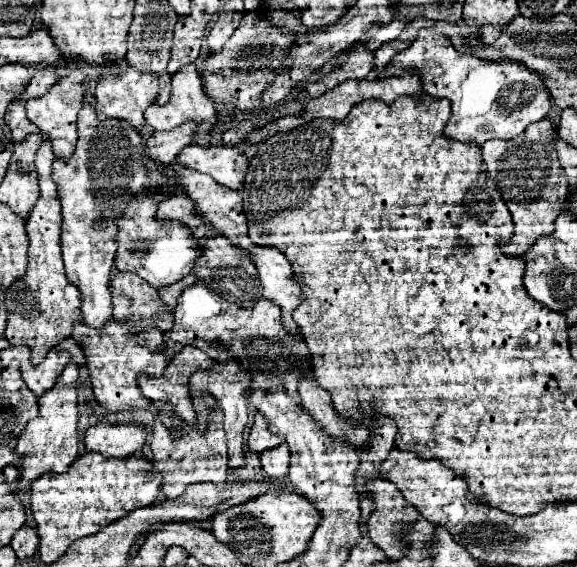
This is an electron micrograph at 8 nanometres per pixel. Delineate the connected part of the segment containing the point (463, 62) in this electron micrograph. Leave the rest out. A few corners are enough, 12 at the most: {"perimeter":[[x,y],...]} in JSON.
{"perimeter":[[437,29],[381,77],[419,69],[445,135],[483,145],[547,117],[541,73],[459,53]]}

